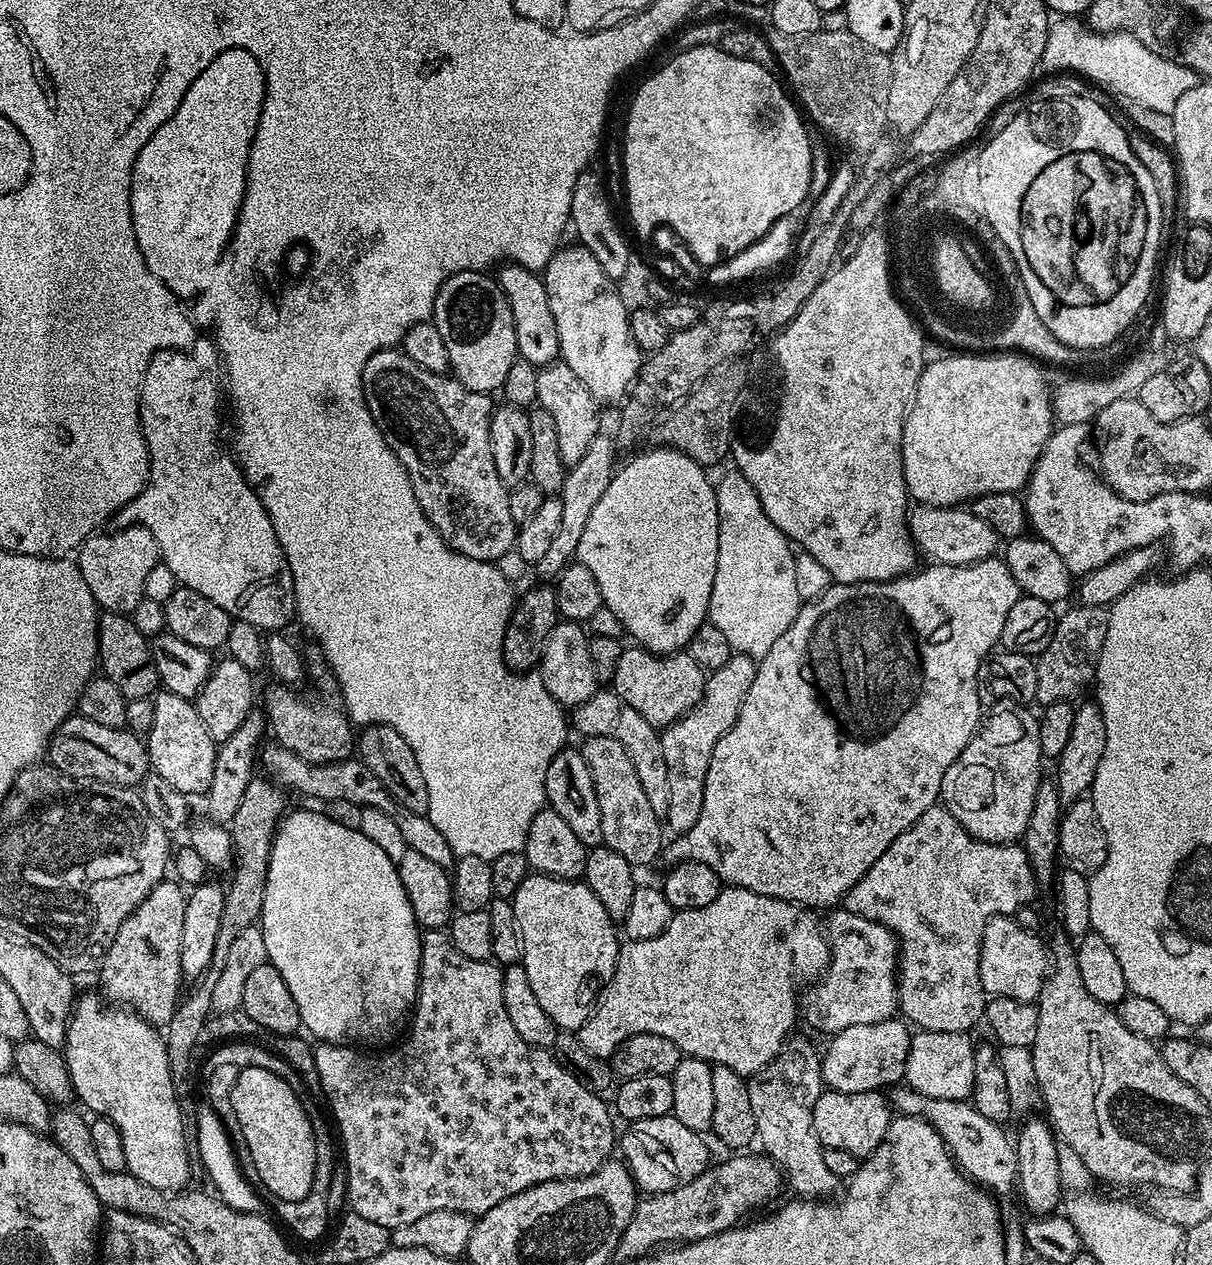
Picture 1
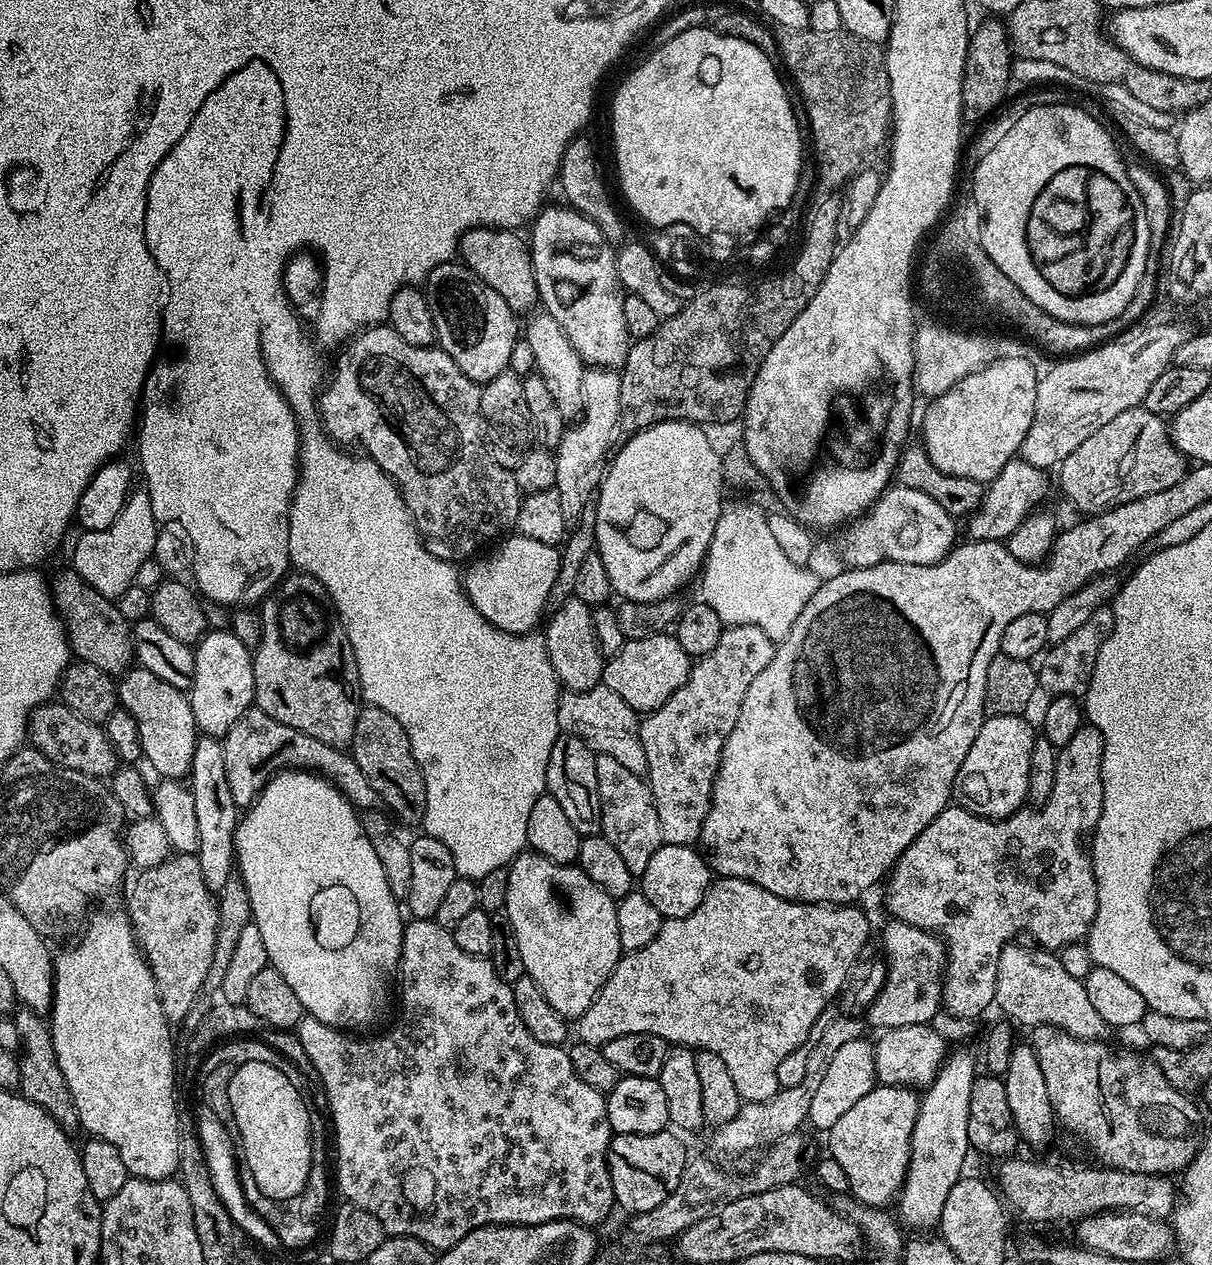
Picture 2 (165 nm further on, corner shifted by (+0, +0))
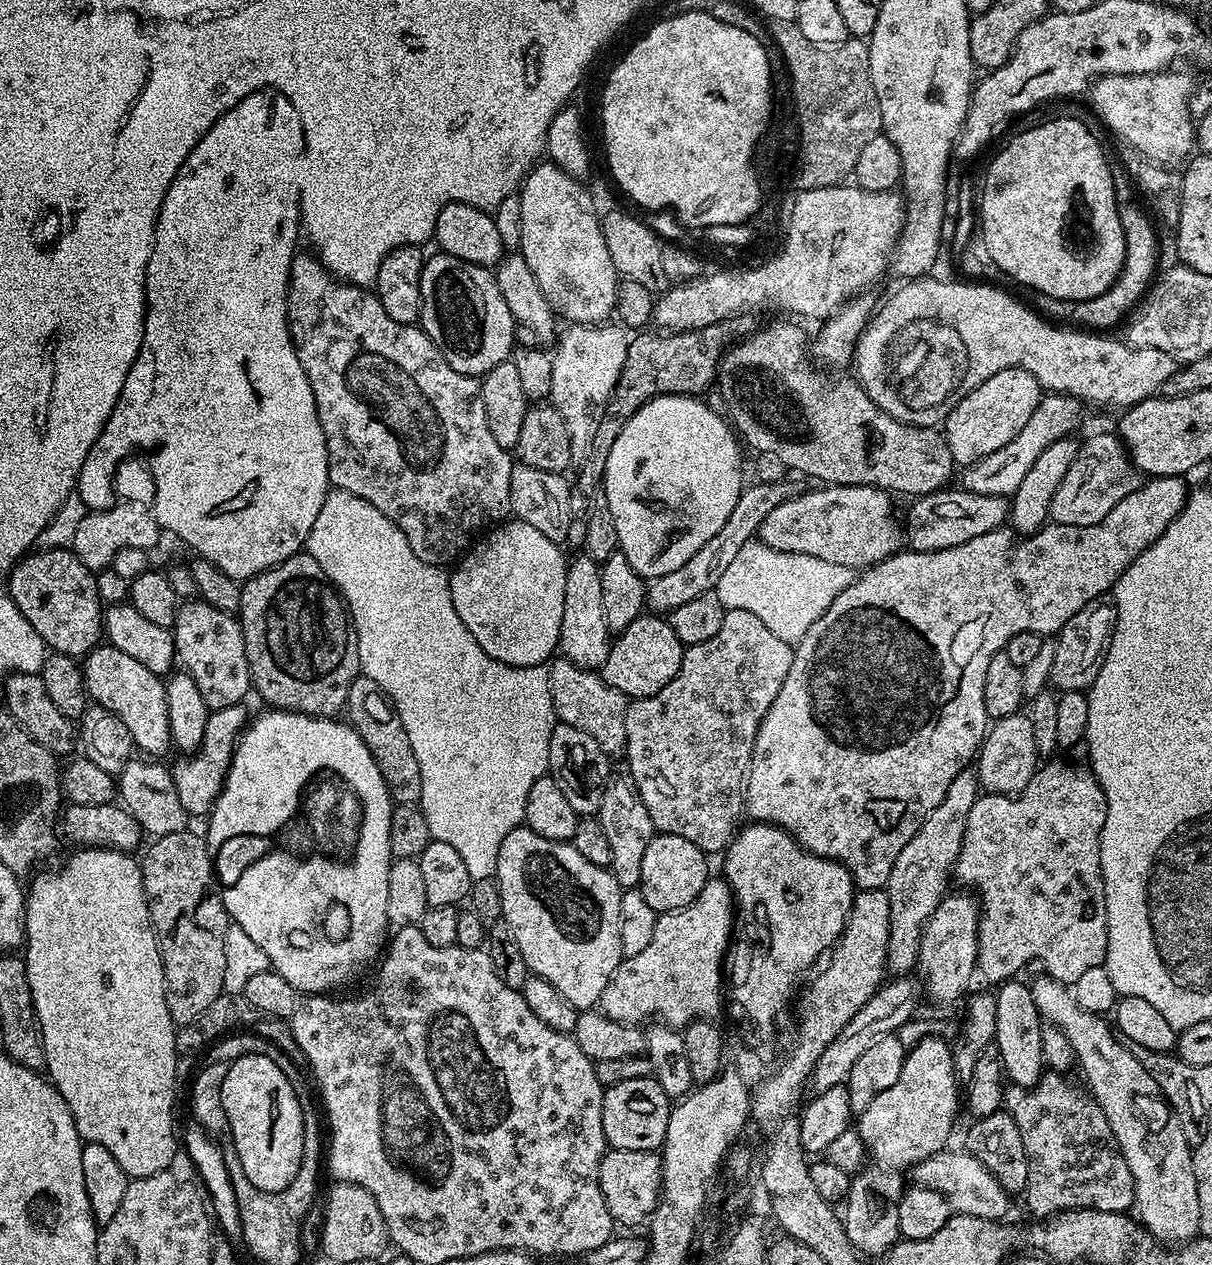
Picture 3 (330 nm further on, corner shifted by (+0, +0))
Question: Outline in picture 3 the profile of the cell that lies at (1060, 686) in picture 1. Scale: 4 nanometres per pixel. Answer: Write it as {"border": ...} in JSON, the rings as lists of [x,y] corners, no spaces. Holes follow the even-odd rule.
{"border":[[[1107,599],[1091,600],[1055,637],[1056,651],[1050,684],[1060,692],[1087,693],[1092,687],[1098,670],[1102,670],[1104,655],[1108,653],[1108,643],[1112,641],[1112,627],[1116,625],[1116,609]]]}

